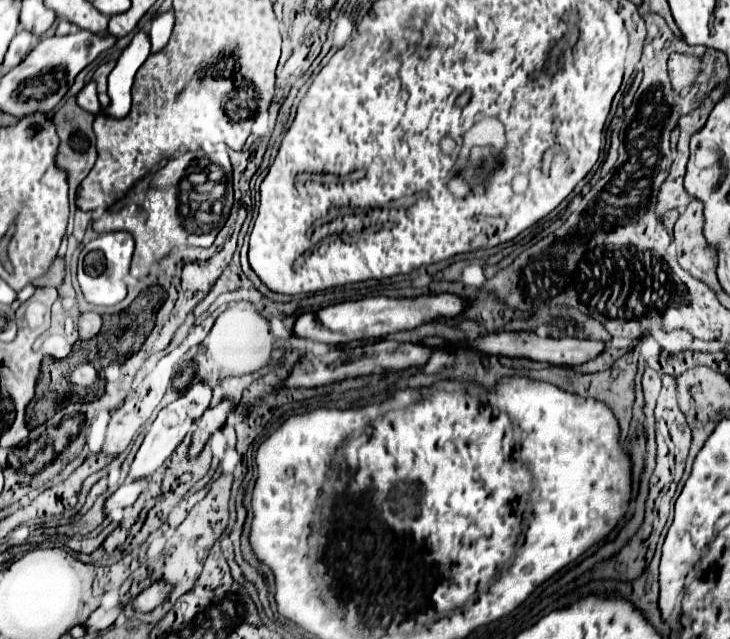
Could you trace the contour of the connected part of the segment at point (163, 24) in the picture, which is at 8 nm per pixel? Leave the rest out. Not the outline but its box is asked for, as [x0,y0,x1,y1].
[150,11,174,53]

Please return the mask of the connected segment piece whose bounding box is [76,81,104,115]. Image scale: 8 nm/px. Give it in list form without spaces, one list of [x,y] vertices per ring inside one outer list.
[[[90,81],[90,83],[77,94],[76,100],[77,103],[80,103],[82,109],[86,109],[86,111],[90,111],[90,113],[94,113],[94,115],[104,115],[104,109],[102,109],[102,105],[100,105],[100,101],[98,100],[96,88],[96,83]]]

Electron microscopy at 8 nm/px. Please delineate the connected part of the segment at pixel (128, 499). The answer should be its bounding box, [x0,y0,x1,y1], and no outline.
[106,479,148,511]

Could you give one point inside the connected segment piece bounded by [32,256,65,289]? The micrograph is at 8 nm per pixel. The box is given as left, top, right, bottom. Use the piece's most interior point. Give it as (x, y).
(55, 276)

